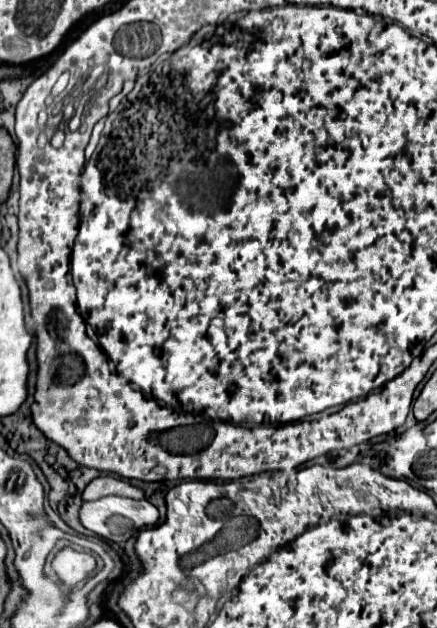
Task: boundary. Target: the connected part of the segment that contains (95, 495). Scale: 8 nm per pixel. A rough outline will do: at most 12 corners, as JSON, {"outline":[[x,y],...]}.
{"outline":[[98,477],[82,493],[84,501],[106,495],[142,499],[144,491],[118,477]]}

